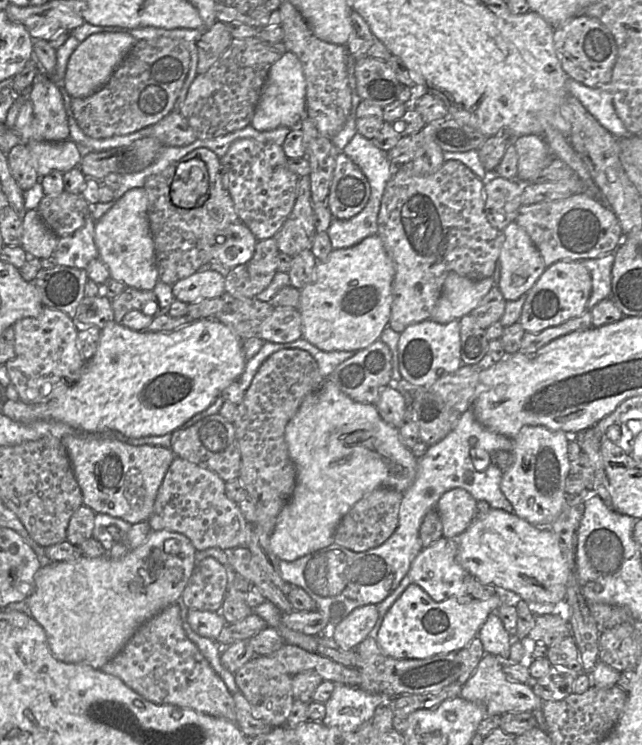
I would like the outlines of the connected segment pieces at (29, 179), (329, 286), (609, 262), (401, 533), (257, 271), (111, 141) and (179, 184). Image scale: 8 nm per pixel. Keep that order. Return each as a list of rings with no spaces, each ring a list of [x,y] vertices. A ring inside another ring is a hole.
[[[17,144],[6,156],[10,171],[21,190],[26,191],[39,182],[37,164],[27,144]]]
[[[372,235],[363,239],[360,243],[341,249],[333,249],[327,259],[318,261],[314,270],[313,280],[300,290],[300,302],[298,311],[302,320],[302,337],[322,351],[359,351],[367,348],[375,341],[379,340],[383,330],[389,326],[391,309],[393,303],[393,281],[395,276],[394,264],[386,252],[380,237]]]
[[[614,253],[600,258],[576,261],[581,261],[584,264],[592,278],[592,291],[587,303],[587,310],[590,311],[599,302],[611,297],[611,270],[614,262]]]
[[[467,410],[445,438],[429,446],[426,453],[417,458],[416,478],[404,492],[398,526],[384,543],[366,551],[355,552],[334,542],[293,561],[279,560],[282,578],[304,589],[315,601],[317,611],[326,616],[331,625],[339,623],[357,607],[376,604],[378,619],[368,635],[376,639],[385,614],[411,583],[407,573],[411,562],[423,548],[419,537],[423,518],[436,508],[445,492],[462,488],[476,501],[485,500],[490,508],[513,512],[511,503],[500,489],[503,470],[490,462],[490,456],[497,451],[511,452],[512,449],[512,439],[483,427],[473,411]]]
[[[275,238],[257,241],[253,257],[229,270],[225,276],[225,296],[254,298],[265,290],[278,271],[279,253]]]
[[[64,80],[55,82],[55,84],[58,86],[63,97],[70,130],[69,139],[78,145],[78,149],[82,158],[90,152],[101,152],[112,148],[128,146],[138,139],[152,135],[152,126],[145,127],[128,135],[113,136],[107,139],[95,139],[85,135],[74,118],[71,108],[72,97],[70,97],[69,93],[65,89]]]
[[[191,159],[178,166],[170,186],[170,198],[177,207],[193,209],[208,189],[206,164],[200,159]]]

